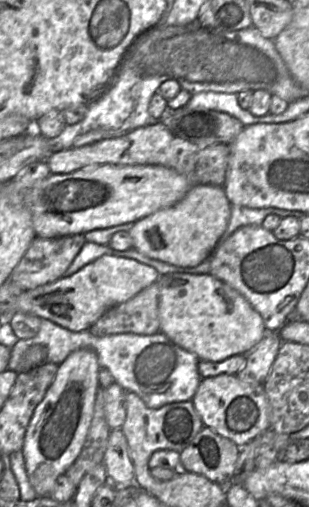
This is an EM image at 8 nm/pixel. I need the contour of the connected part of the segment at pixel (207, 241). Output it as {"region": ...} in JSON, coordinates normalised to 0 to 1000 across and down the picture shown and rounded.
{"region":[[[638,363],[570,402],[479,424],[417,454],[430,491],[521,517],[576,527],[634,527],[676,509],[728,458],[748,424],[748,402],[725,369]]]}

